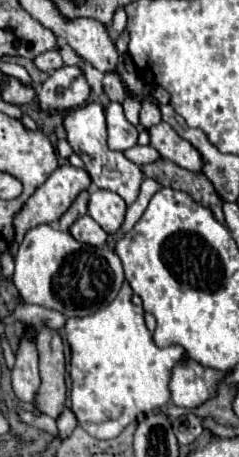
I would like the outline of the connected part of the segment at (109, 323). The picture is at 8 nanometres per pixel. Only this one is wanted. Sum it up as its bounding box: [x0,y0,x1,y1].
[65,282,185,440]

